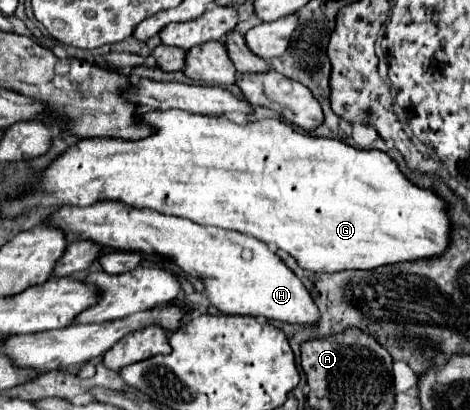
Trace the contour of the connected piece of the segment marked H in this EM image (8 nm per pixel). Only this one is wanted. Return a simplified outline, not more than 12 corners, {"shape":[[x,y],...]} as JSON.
{"shape":[[118,201],[62,207],[68,243],[158,253],[222,313],[316,323],[266,243]]}

